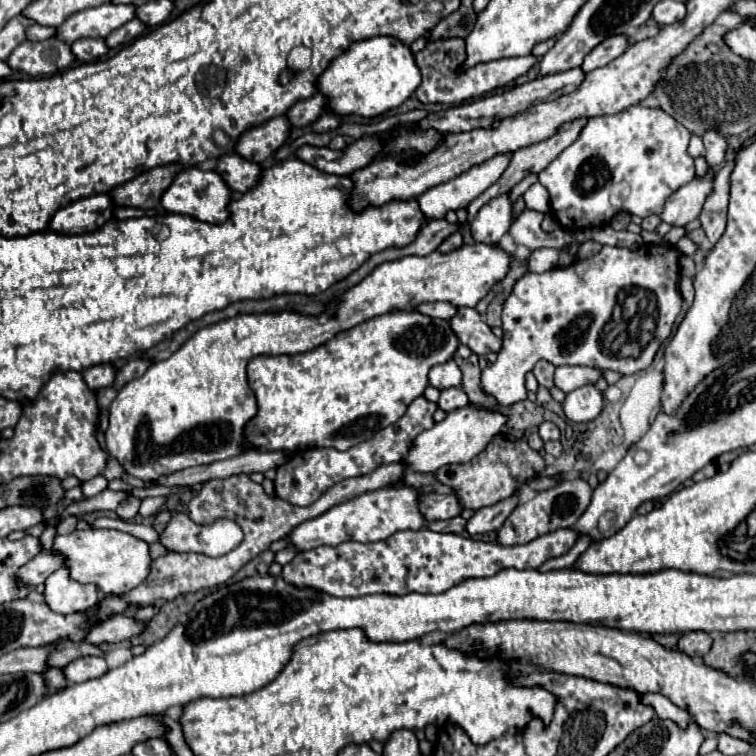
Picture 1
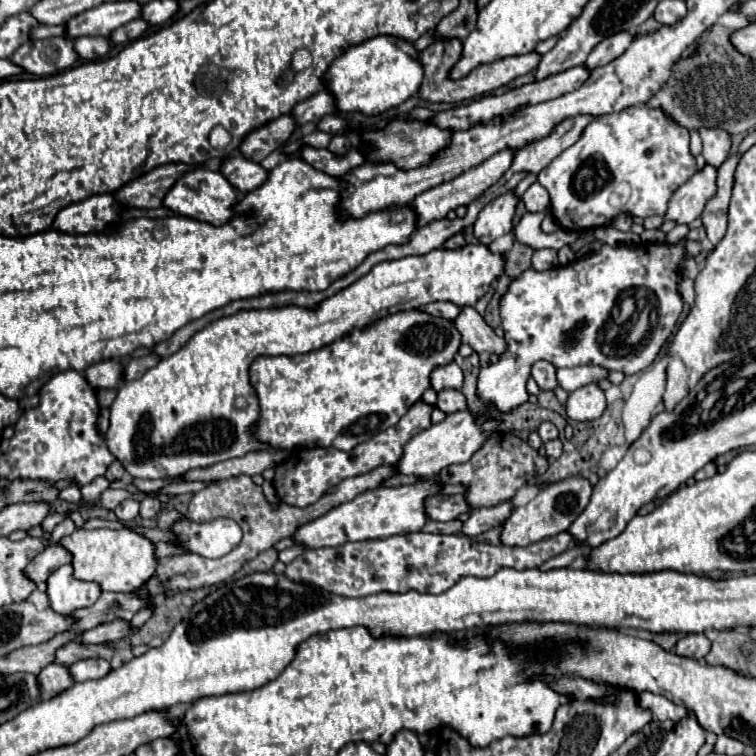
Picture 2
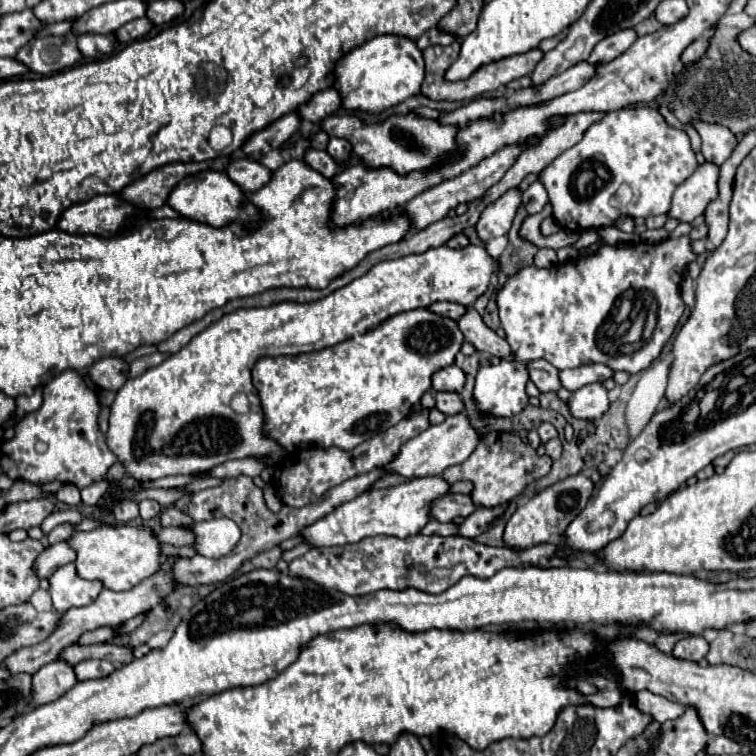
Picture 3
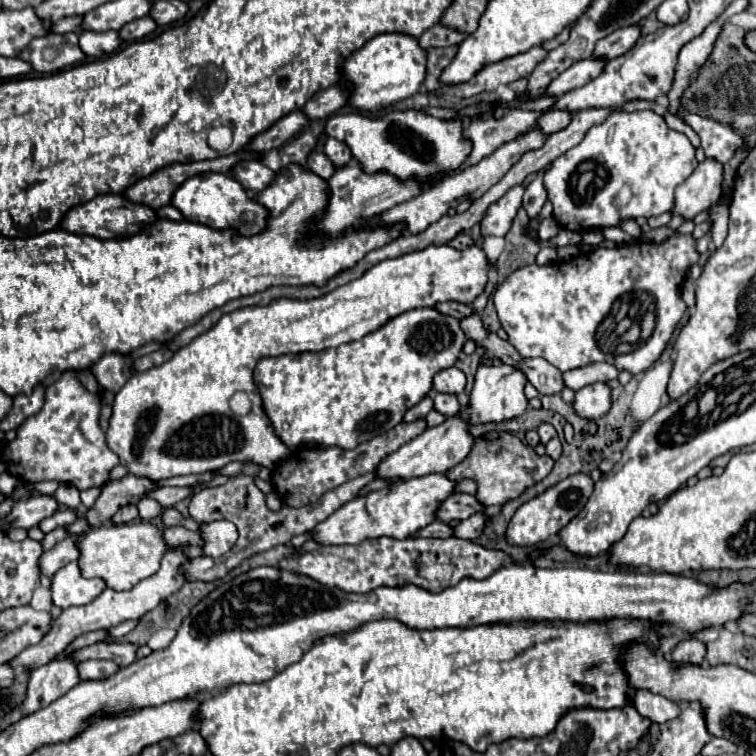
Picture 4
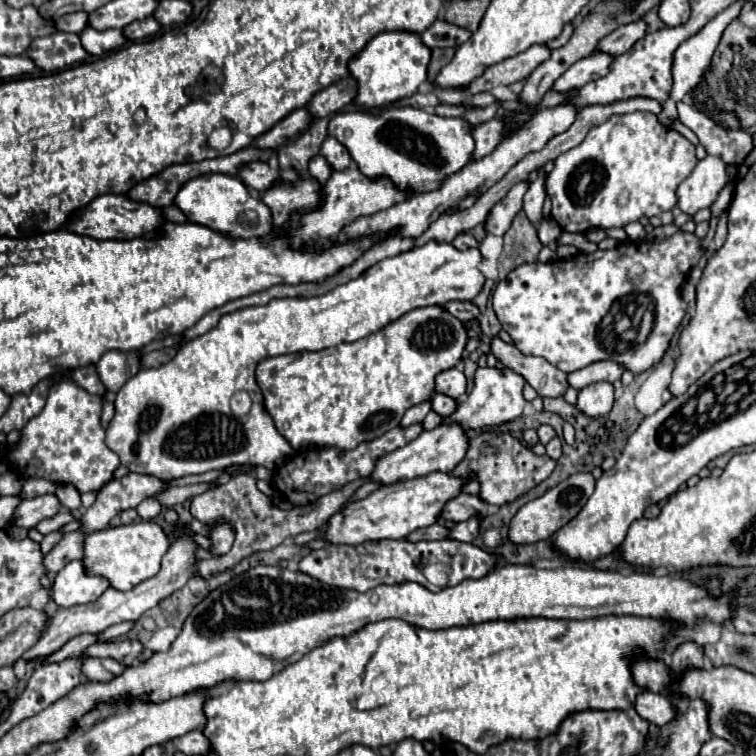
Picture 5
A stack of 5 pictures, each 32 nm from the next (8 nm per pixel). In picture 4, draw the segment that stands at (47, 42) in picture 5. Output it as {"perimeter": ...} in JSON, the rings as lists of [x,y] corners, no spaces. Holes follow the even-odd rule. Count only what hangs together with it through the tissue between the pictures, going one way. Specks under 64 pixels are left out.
{"perimeter":[[[70,32],[34,38],[28,44],[28,50],[22,50],[20,58],[32,62],[34,70],[52,74],[86,60],[86,54],[78,46],[78,34]]]}

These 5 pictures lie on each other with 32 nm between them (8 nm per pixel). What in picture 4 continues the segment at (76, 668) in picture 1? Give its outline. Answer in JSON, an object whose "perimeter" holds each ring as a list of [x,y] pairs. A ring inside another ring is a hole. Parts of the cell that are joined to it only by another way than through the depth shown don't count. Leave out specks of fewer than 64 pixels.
{"perimeter":[[[84,660],[78,664],[78,672],[82,680],[106,680],[118,670],[120,666],[112,660]]]}

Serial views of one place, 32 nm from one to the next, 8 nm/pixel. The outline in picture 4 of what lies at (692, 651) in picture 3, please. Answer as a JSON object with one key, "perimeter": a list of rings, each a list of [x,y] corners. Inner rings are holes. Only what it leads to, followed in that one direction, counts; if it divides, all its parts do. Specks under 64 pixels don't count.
{"perimeter":[[[684,640],[680,642],[674,652],[672,652],[672,664],[674,666],[682,666],[682,664],[696,664],[700,666],[706,654],[706,646],[700,640]]]}

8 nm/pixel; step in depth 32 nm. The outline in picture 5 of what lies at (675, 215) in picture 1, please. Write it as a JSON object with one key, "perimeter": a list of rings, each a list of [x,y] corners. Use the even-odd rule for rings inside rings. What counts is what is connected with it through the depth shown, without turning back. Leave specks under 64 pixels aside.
{"perimeter":[[[718,156],[698,160],[692,174],[678,186],[678,206],[682,212],[696,214],[700,208],[710,208],[718,192],[736,178],[736,166],[726,164]]]}

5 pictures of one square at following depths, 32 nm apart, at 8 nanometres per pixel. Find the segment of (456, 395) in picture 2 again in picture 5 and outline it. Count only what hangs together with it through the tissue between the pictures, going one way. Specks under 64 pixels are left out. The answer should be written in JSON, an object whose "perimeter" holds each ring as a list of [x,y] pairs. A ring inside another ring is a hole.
{"perimeter":[[[434,394],[432,398],[432,410],[436,414],[440,414],[442,418],[446,418],[448,414],[452,414],[456,410],[456,400],[444,396],[444,394]]]}

